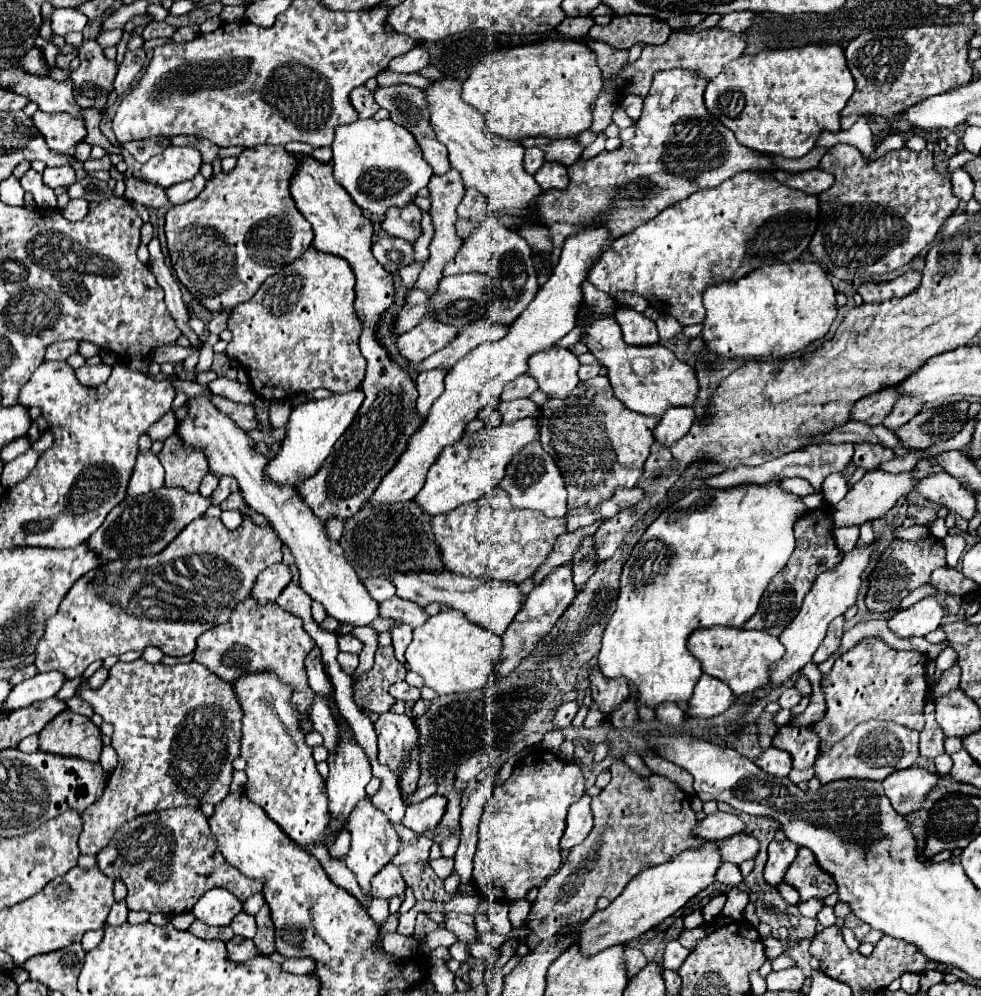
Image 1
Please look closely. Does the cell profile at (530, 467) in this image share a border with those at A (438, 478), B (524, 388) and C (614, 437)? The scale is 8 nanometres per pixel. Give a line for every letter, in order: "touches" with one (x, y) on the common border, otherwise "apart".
A: touches (512, 457)
B: apart
C: touches (559, 471)

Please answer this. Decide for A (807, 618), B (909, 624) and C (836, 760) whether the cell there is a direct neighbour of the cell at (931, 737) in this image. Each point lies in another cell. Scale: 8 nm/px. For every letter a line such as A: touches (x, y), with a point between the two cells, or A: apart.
A: apart
B: apart
C: touches (918, 744)

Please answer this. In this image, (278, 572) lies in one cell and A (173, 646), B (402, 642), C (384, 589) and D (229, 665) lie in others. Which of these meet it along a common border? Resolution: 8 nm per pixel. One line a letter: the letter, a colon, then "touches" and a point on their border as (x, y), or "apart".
A: touches (261, 572)
B: apart
C: apart
D: touches (261, 602)

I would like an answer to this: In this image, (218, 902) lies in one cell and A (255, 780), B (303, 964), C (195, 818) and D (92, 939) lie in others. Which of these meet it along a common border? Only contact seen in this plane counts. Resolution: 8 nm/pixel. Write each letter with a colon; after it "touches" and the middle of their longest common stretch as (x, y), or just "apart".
A: apart
B: apart
C: touches (218, 887)
D: apart

